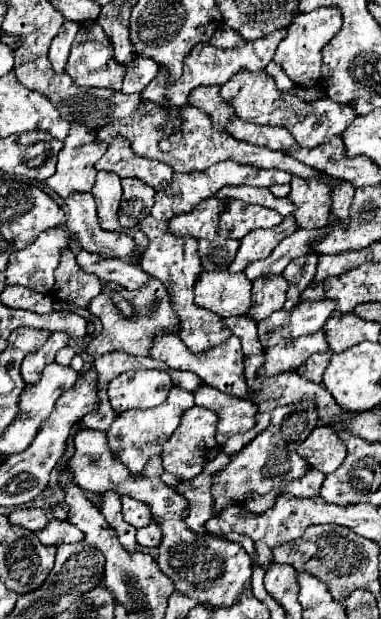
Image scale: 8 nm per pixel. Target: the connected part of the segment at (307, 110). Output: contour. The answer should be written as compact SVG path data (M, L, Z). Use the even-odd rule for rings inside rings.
M265 71L237 73L231 81L227 81L221 87L221 97L225 101L229 101L229 105L235 109L235 113L243 121L251 121L251 123L259 123L259 125L287 127L301 147L315 147L315 145L321 145L325 141L325 137L341 135L355 119L355 111L349 105L339 105L339 103L331 101L329 97L307 103L295 95L281 93L275 87L273 77L269 77Z

